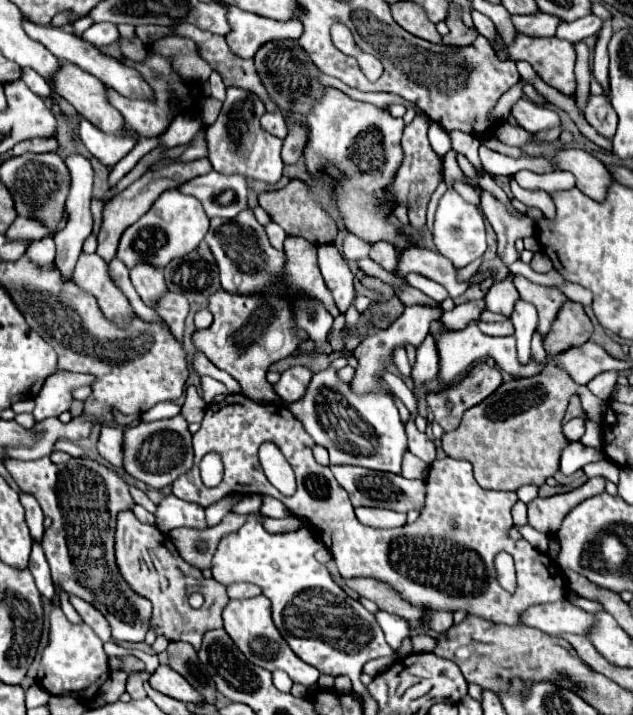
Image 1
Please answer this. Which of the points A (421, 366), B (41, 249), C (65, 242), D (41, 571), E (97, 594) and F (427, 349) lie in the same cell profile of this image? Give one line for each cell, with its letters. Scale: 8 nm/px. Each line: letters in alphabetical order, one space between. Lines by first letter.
A F
B
C
D
E

